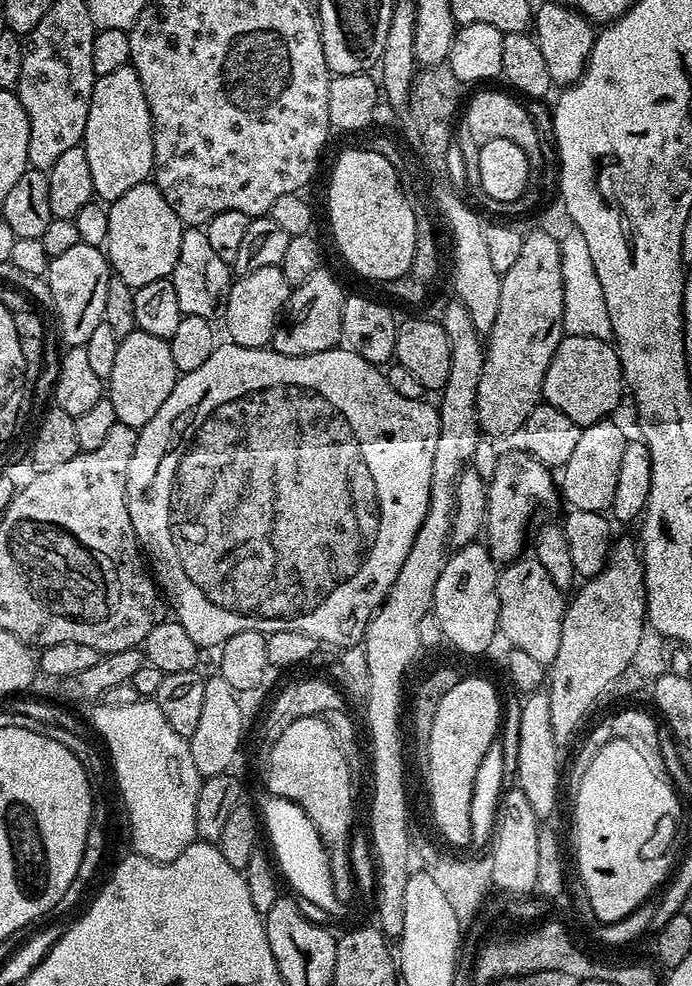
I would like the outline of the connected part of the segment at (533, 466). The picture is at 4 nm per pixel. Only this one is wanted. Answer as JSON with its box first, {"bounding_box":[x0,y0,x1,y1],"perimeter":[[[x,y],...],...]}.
{"bounding_box":[486,450,558,562],"perimeter":[[[517,450],[508,452],[496,464],[492,480],[487,485],[488,518],[486,521],[486,547],[493,560],[511,562],[521,555],[524,548],[524,535],[536,508],[552,504],[558,500],[558,484],[553,469],[538,462],[528,452]]]}

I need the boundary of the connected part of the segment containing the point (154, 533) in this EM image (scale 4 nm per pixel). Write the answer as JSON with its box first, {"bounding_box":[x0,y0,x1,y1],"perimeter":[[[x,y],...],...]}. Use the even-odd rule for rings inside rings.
{"bounding_box":[126,342,440,649],"perimeter":[[[224,342],[216,347],[214,354],[210,354],[210,358],[206,358],[206,362],[202,362],[202,366],[198,366],[198,370],[185,372],[177,379],[174,390],[170,390],[170,398],[166,398],[166,402],[162,402],[162,410],[158,410],[158,414],[154,414],[154,418],[150,418],[150,422],[146,422],[146,426],[139,429],[140,437],[134,446],[134,458],[130,458],[130,474],[126,478],[126,498],[128,499],[130,522],[134,526],[134,534],[150,561],[151,571],[158,581],[163,599],[171,611],[172,608],[176,611],[173,612],[174,619],[182,626],[186,626],[186,634],[190,634],[190,638],[194,638],[194,642],[200,649],[219,649],[234,634],[242,634],[242,630],[254,630],[265,634],[282,630],[298,630],[302,634],[310,634],[310,638],[314,638],[321,645],[331,646],[333,649],[355,648],[363,641],[368,621],[383,603],[390,588],[394,586],[394,580],[398,577],[398,572],[402,569],[402,564],[410,553],[415,535],[418,534],[423,519],[426,518],[426,510],[430,502],[430,474],[434,466],[432,451],[434,446],[438,446],[438,434],[440,433],[440,413],[433,405],[431,408],[426,401],[427,399],[424,398],[418,400],[402,398],[402,394],[398,394],[398,390],[394,390],[394,386],[390,386],[387,375],[377,365],[366,362],[366,358],[362,358],[358,353],[344,346],[331,348],[322,354],[287,356],[272,351],[271,347],[243,348],[231,342]]]}

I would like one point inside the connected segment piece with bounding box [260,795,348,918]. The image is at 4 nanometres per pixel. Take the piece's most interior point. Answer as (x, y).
(300, 855)

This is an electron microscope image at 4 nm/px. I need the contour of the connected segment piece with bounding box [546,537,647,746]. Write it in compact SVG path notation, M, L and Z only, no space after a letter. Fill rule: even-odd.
M620 537L613 543L608 564L596 576L589 577L578 594L565 607L562 639L554 662L548 668L546 691L550 698L550 726L557 745L564 746L579 728L586 714L597 703L598 693L608 681L631 665L640 638L646 631L647 592L643 557L637 543Z

